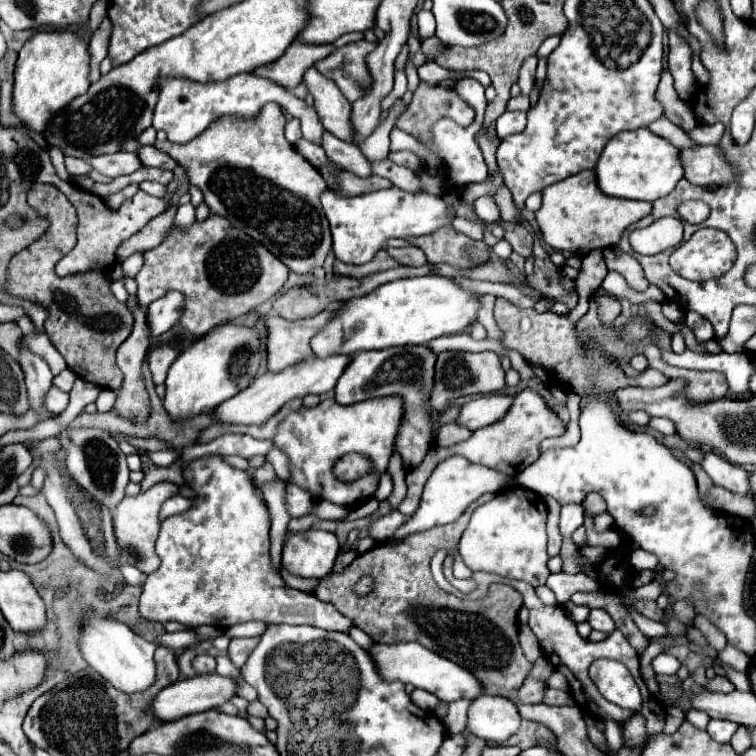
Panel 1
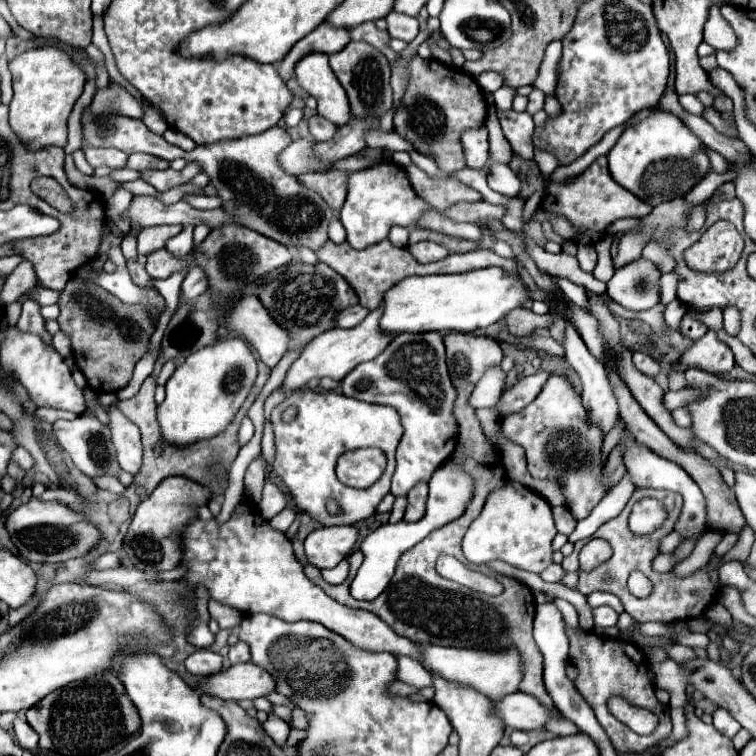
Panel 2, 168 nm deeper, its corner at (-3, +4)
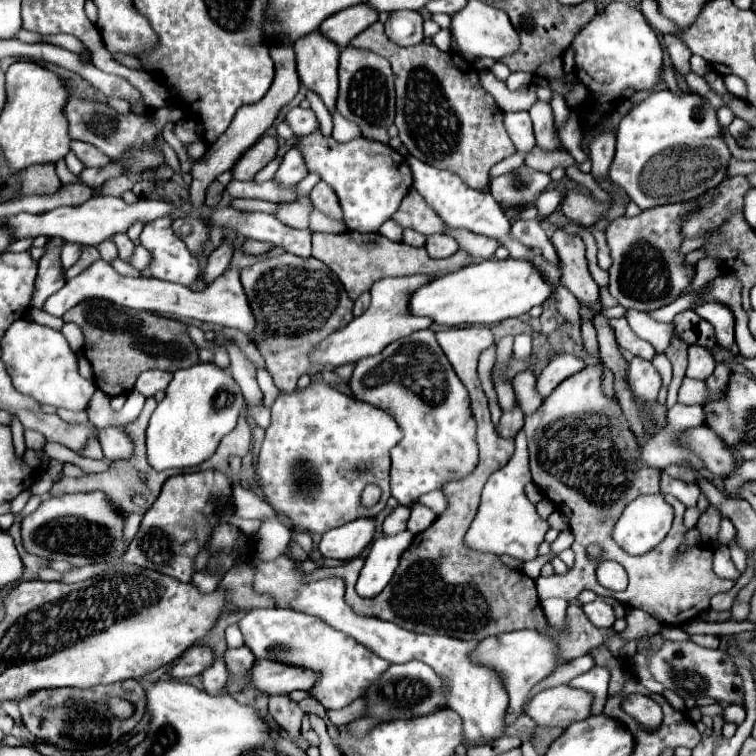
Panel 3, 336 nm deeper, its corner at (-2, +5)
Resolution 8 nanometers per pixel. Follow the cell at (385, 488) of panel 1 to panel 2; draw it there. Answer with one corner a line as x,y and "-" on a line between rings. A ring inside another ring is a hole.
439,332
397,334
389,346
373,360
361,362
341,380
343,394
371,404
393,406
405,428
397,446
397,468
391,482
393,496
407,496
415,482
429,482
431,474
455,452
459,426
451,414
455,388
451,386
445,346

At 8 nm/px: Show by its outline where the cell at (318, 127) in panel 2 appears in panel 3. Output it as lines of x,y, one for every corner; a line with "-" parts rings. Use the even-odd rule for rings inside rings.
294,107
286,113
284,121
290,125
290,129
294,131
296,137
302,137
306,133
312,133
318,127
318,119
314,115
312,109
302,109
302,107

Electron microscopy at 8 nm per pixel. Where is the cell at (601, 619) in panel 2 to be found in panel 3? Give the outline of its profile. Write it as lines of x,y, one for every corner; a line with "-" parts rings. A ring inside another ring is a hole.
600,597
592,603
586,603
582,605
586,617
600,629
610,629
614,625
614,611
608,603
604,603

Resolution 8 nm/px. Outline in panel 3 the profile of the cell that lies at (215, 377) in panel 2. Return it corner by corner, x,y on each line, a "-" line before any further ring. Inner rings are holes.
198,363
190,369
174,373
166,387
166,397
158,403
146,429
146,453
148,463
156,471
196,467
210,459
218,447
218,441
228,435
244,405
238,383
214,363

